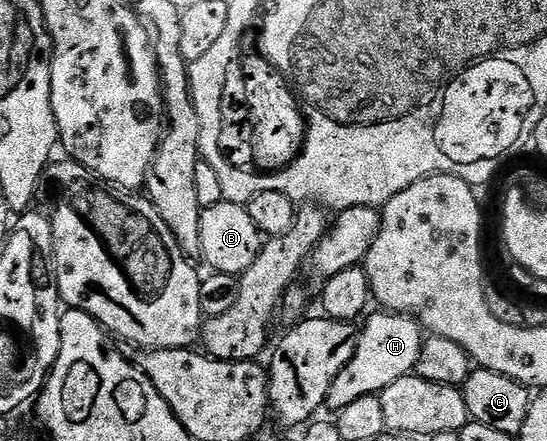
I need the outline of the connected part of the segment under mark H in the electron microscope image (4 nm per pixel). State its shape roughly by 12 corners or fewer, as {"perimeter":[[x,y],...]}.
{"perimeter":[[376,311],[354,359],[330,387],[329,410],[383,393],[424,350],[415,317]]}

